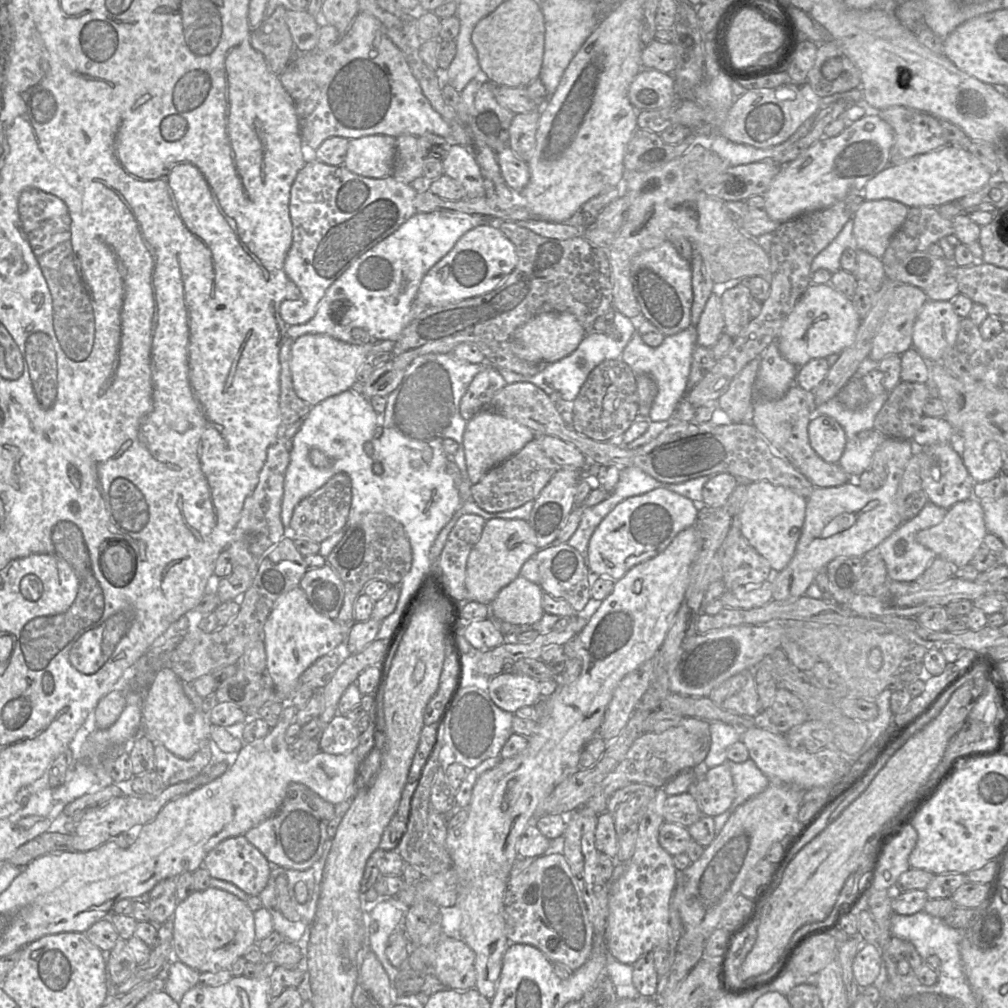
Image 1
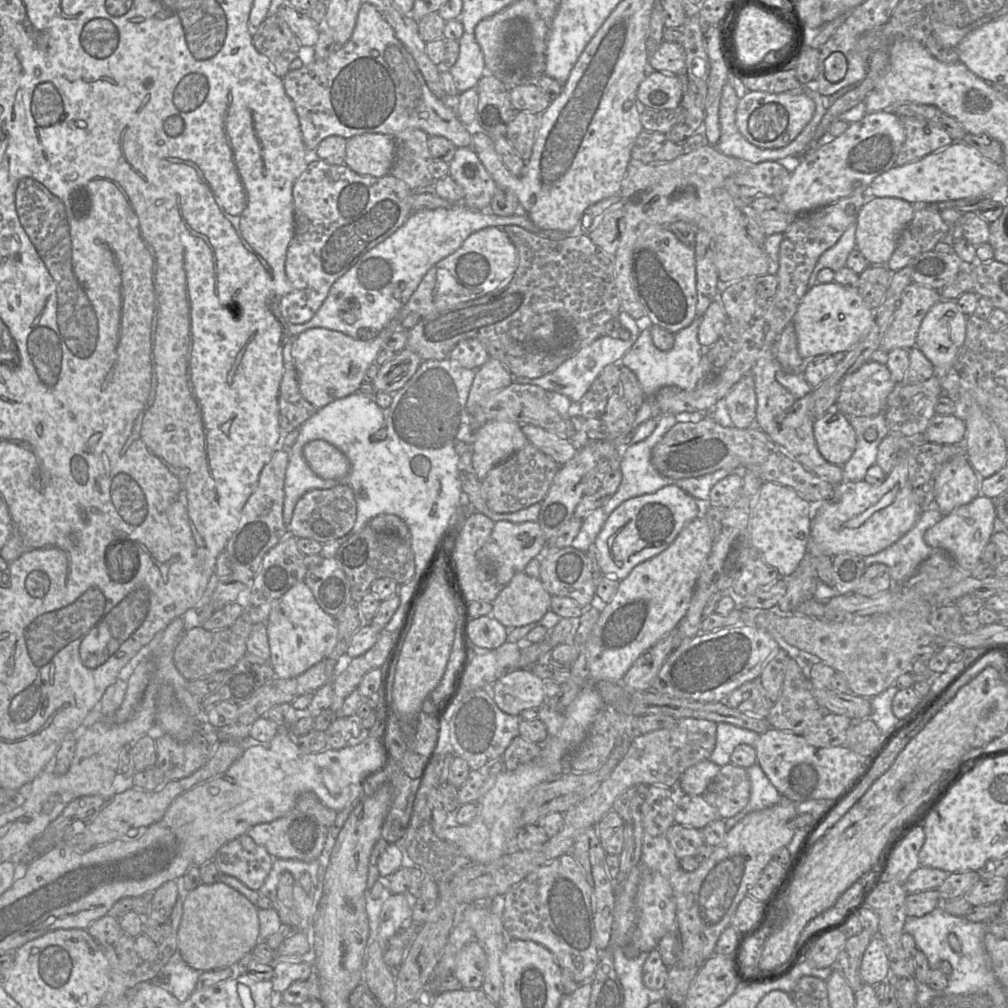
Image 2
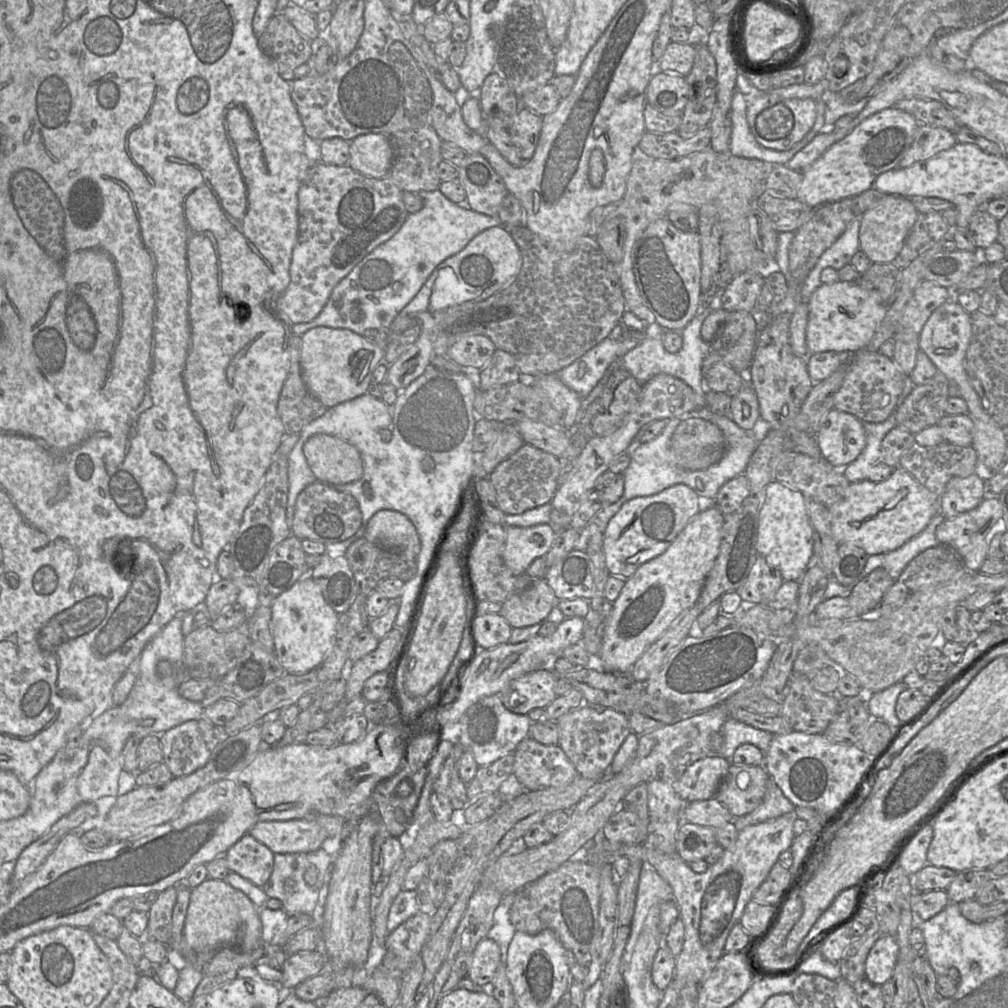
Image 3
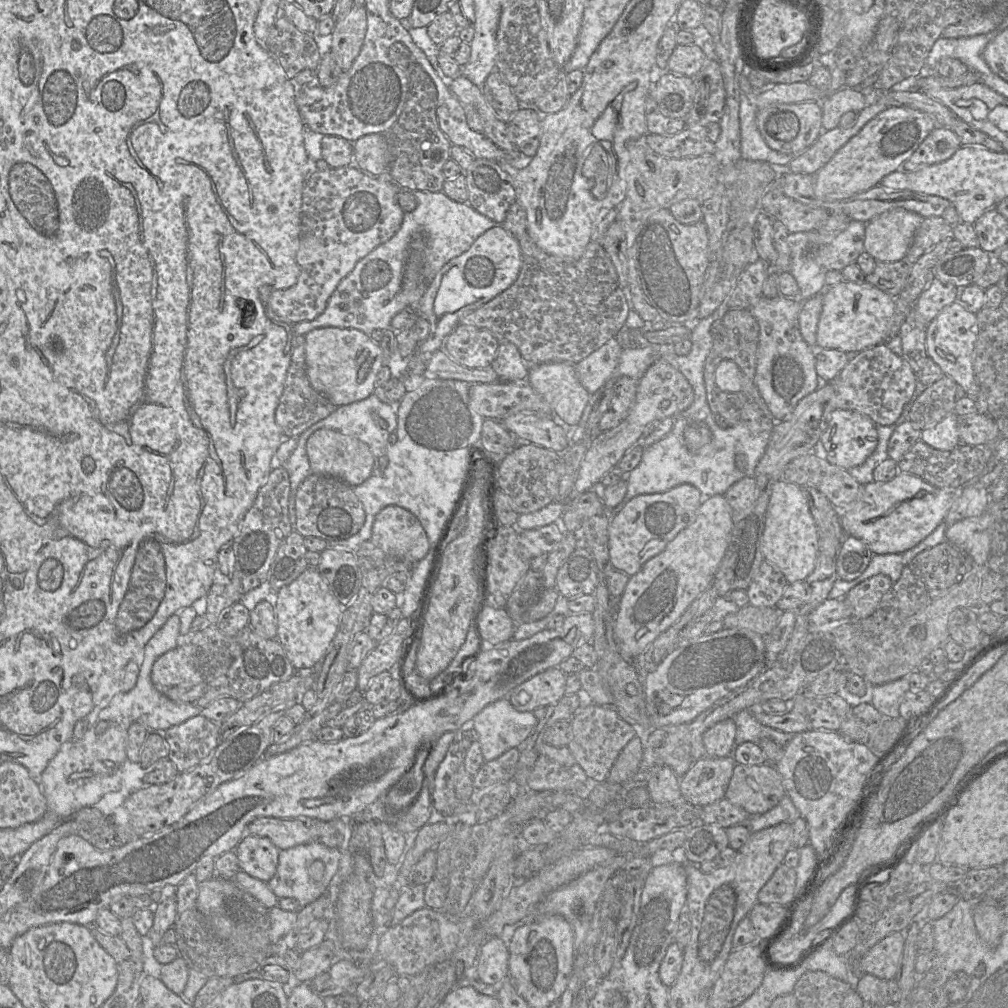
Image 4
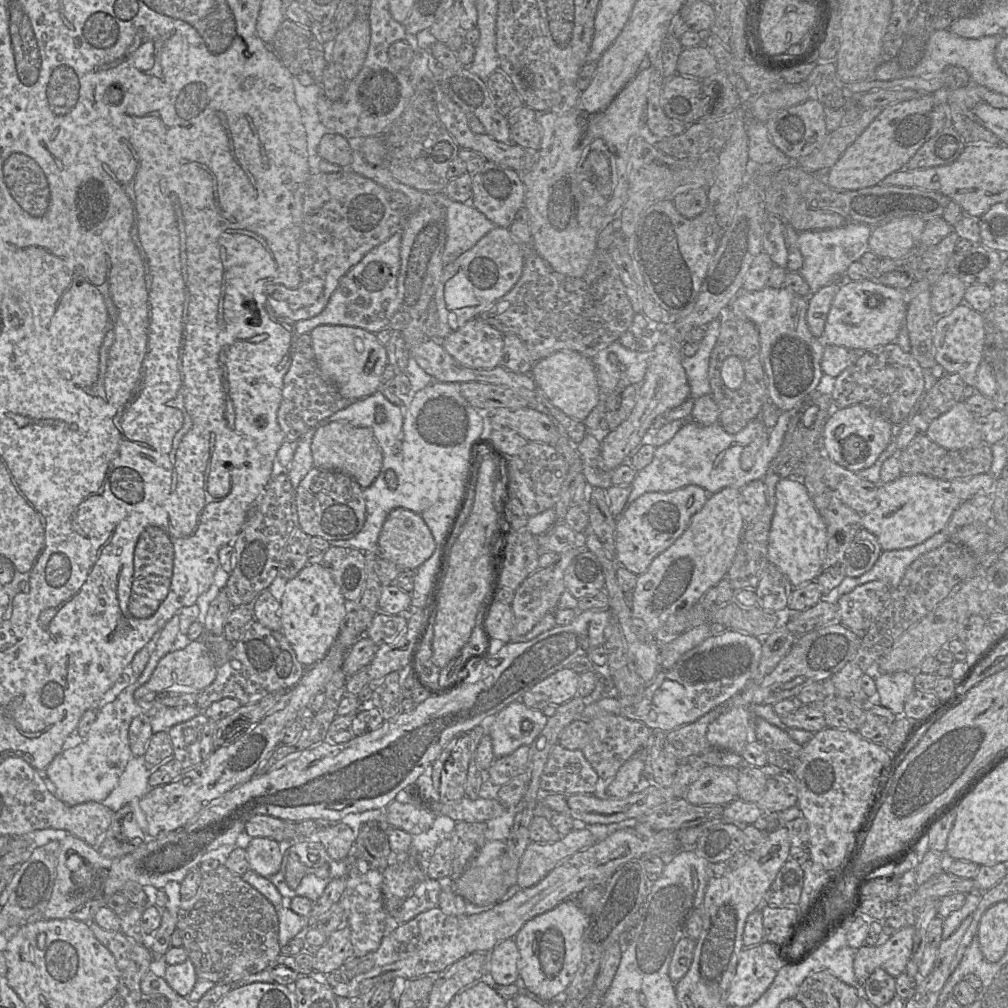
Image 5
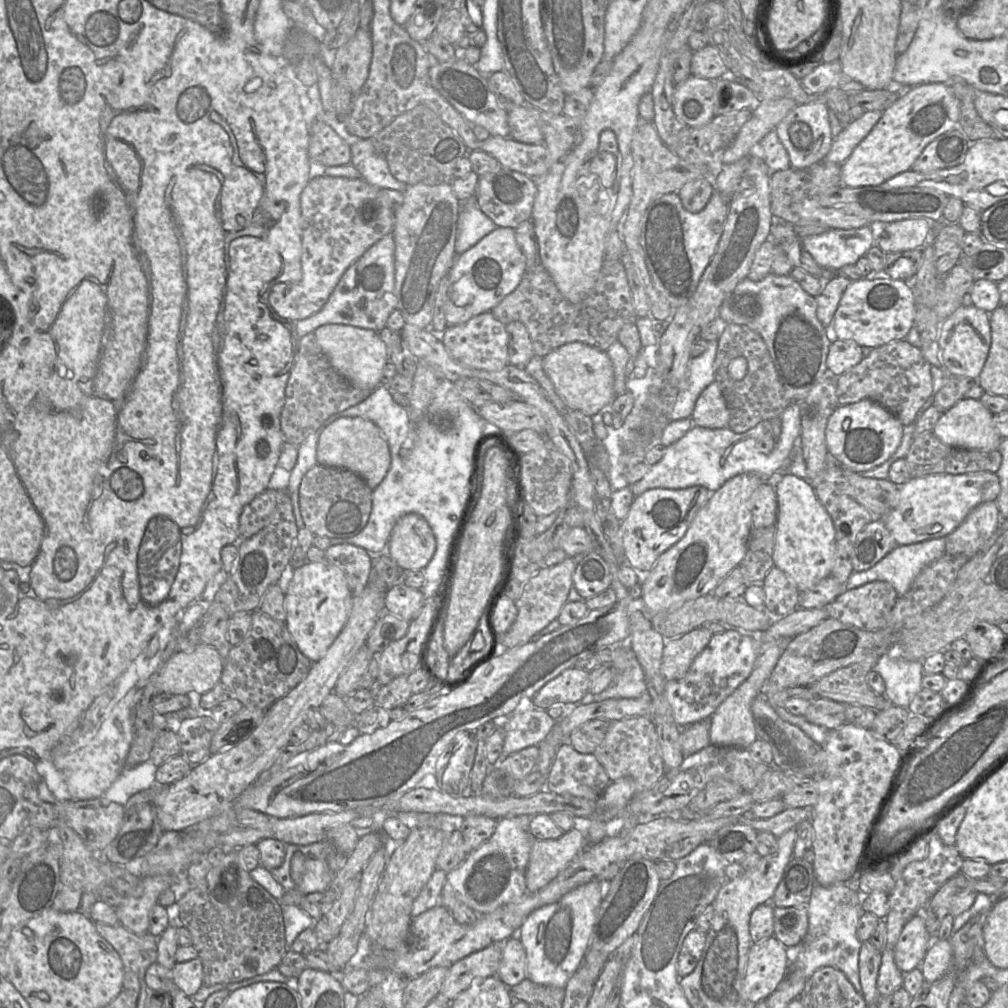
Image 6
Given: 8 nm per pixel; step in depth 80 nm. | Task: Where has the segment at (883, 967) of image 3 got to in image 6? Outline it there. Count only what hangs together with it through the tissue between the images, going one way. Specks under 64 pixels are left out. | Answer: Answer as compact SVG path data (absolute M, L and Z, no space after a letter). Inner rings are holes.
M915 915L903 927L894 947L894 961L898 969L906 973L920 967L931 942L925 919ZM868 940L861 945L859 952L859 980L863 997L868 1005L877 1005L880 995L877 990L877 977L882 961L882 951Z

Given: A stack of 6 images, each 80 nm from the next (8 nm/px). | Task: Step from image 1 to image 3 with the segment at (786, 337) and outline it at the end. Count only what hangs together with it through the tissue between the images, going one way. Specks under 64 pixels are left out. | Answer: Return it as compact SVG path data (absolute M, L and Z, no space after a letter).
M840 280L821 284L806 302L809 312L806 344L810 354L866 350L886 314L885 303L881 302L877 293Z

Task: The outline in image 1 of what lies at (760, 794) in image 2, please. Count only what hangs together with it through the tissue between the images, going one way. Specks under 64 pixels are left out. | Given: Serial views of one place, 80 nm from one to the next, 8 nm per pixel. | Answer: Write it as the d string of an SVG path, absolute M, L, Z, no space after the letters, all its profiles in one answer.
M748 759L742 763L727 760L735 787L735 798L728 810L714 819L715 832L718 834L736 808L750 798L763 792L769 786L769 779L760 771L755 762Z

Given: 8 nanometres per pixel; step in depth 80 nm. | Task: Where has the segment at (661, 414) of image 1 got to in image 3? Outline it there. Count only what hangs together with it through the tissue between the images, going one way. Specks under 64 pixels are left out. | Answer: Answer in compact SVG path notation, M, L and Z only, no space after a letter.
M701 309L680 333L683 340L682 348L677 353L668 352L662 343L663 328L657 323L644 328L645 338L621 358L621 365L630 372L640 384L645 384L658 374L668 374L679 378L690 386L695 393L705 396L703 361L709 351L710 343L701 337L701 327L710 309Z

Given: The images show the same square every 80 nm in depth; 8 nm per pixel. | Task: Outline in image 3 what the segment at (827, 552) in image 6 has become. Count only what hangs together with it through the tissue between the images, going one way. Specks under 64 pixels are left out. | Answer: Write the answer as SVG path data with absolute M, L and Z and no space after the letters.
M778 481L767 485L759 512L756 550L780 572L784 581L801 579L813 552L813 531L806 510L806 498L801 492Z

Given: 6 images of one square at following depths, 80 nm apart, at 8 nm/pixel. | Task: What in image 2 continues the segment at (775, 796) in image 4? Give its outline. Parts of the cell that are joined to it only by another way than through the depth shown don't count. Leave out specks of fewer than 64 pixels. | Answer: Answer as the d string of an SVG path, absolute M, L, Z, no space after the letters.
M728 763L720 767L701 796L717 809L720 819L727 819L745 808L750 789L746 768Z

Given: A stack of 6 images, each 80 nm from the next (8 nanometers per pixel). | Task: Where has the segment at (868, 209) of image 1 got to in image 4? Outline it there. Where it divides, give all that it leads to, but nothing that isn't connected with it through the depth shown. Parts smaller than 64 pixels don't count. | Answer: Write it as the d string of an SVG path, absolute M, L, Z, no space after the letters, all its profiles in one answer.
M896 208L867 222L864 248L876 261L894 262L903 259L923 217L915 212Z

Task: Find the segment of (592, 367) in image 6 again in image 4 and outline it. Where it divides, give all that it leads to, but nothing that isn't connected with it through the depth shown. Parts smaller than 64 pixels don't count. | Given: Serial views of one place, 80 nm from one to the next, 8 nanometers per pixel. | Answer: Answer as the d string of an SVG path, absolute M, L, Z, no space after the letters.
M550 362L531 366L528 383L540 394L553 413L569 425L580 423L590 393L575 374L575 364Z

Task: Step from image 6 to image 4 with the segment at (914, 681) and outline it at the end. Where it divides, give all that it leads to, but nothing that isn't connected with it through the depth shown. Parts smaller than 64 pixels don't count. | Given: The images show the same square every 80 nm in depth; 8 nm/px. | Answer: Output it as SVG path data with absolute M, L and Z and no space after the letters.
M906 677L881 685L873 685L871 704L880 713L897 718L900 716L900 703L908 690L910 690L910 685Z

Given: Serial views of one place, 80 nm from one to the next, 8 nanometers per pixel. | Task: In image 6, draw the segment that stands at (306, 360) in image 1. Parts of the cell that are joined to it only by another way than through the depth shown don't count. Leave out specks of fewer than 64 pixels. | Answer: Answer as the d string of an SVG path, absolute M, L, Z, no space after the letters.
M325 324L313 333L332 367L352 386L373 391L381 384L383 369L389 361L389 348L378 332L350 325Z

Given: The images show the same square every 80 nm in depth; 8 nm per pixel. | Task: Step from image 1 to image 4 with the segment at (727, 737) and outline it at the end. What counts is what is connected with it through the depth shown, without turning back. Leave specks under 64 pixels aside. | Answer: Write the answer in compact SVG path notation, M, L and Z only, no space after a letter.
M744 709L732 717L736 725L735 747L744 742L758 743L761 738L768 738L785 746L796 733L787 733L758 722L750 709Z

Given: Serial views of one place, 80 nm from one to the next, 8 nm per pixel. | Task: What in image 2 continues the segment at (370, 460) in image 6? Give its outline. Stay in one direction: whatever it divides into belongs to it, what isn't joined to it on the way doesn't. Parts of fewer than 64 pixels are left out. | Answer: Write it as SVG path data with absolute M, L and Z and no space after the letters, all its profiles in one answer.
M317 439L308 442L303 454L311 470L323 479L340 479L351 470L348 458L334 445Z

